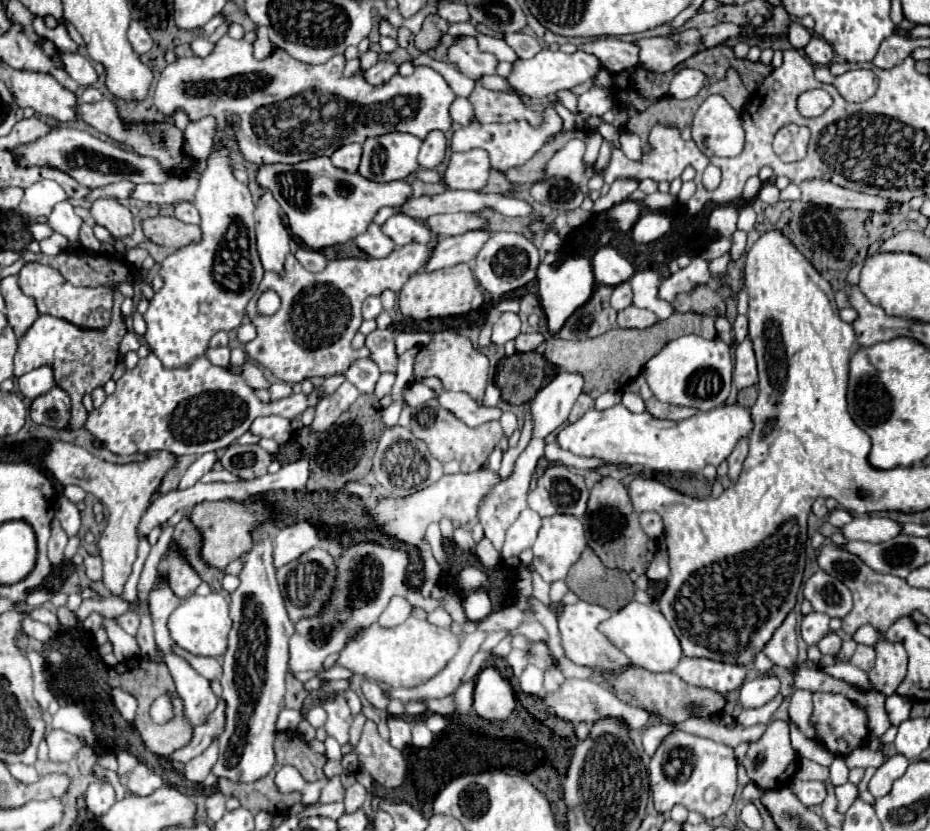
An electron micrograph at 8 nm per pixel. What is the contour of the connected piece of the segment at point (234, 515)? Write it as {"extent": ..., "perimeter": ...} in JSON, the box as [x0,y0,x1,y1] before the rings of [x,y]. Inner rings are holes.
{"extent":[189,502,271,570],"perimeter":[[[199,502],[189,510],[189,518],[201,536],[201,558],[207,566],[223,570],[249,550],[255,526],[267,524],[271,518],[269,504],[263,502]]]}

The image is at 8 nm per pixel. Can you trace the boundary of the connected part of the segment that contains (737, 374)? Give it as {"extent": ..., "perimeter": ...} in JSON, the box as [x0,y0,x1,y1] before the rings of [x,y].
{"extent":[733,336,757,390],"perimeter":[[[749,336],[737,346],[733,384],[737,386],[737,390],[757,384],[757,364],[755,364],[755,352]]]}

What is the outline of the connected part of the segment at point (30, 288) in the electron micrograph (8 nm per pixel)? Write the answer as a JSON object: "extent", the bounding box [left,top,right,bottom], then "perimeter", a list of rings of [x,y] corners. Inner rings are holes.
{"extent":[19,262,113,330],"perimeter":[[[29,262],[21,268],[19,286],[27,296],[31,296],[37,302],[37,310],[41,314],[59,316],[75,324],[77,328],[85,328],[85,330],[105,330],[109,326],[111,306],[113,306],[113,290],[109,286],[95,286],[95,288],[73,286],[61,276],[59,270],[39,262]]]}

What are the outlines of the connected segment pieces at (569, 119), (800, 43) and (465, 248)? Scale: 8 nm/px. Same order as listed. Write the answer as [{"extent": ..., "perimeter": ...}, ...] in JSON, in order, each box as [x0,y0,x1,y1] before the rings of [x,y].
[{"extent":[555,102,575,130],"perimeter":[[[561,102],[555,104],[555,110],[557,110],[557,114],[563,118],[563,130],[575,128],[575,114],[571,114],[569,110],[565,110],[565,106],[563,106]]]},{"extent":[787,20,811,50],"perimeter":[[[791,20],[791,22],[789,22],[789,28],[787,28],[787,40],[789,40],[789,44],[791,44],[793,48],[801,50],[801,48],[805,48],[805,44],[811,40],[811,34],[809,34],[799,22]]]},{"extent":[423,230,489,272],"perimeter":[[[473,230],[473,232],[459,234],[459,236],[439,238],[431,252],[431,258],[425,262],[423,270],[435,272],[435,270],[441,270],[447,266],[471,262],[487,238],[489,238],[487,230]]]}]

